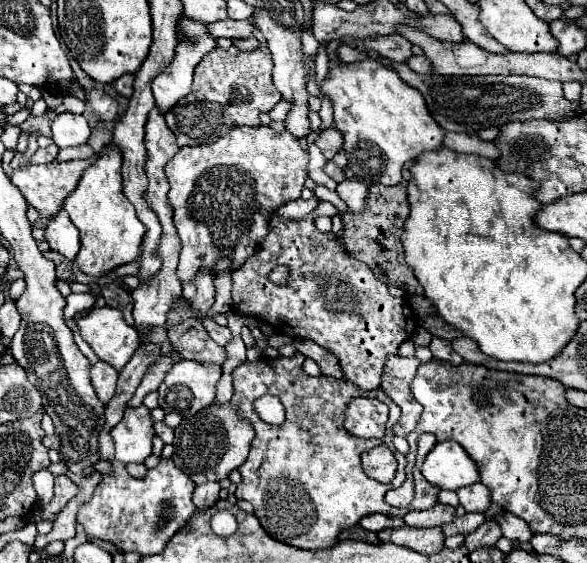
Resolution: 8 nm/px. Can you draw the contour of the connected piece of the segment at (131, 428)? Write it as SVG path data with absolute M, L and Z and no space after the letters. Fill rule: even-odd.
M146 405L126 409L124 419L112 429L116 459L122 463L144 463L152 453L154 435L150 409Z

